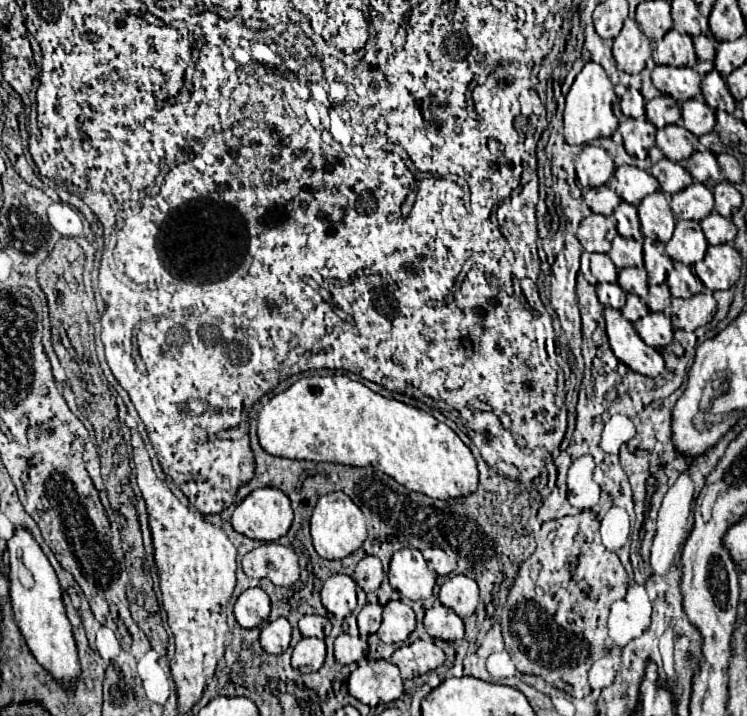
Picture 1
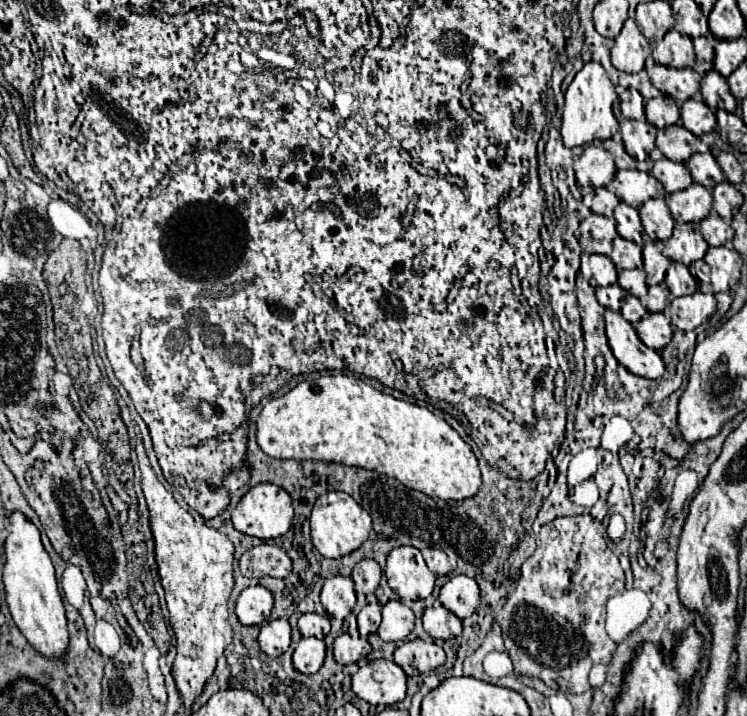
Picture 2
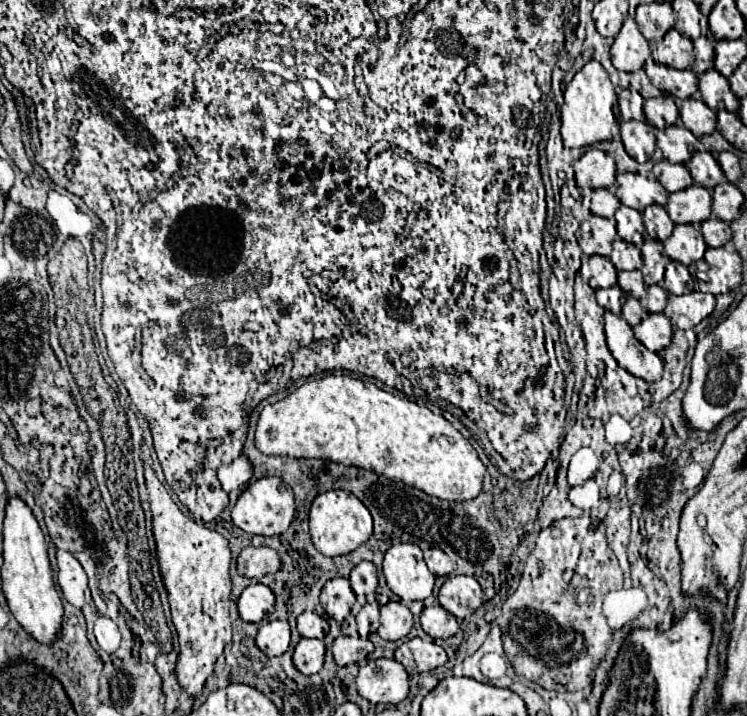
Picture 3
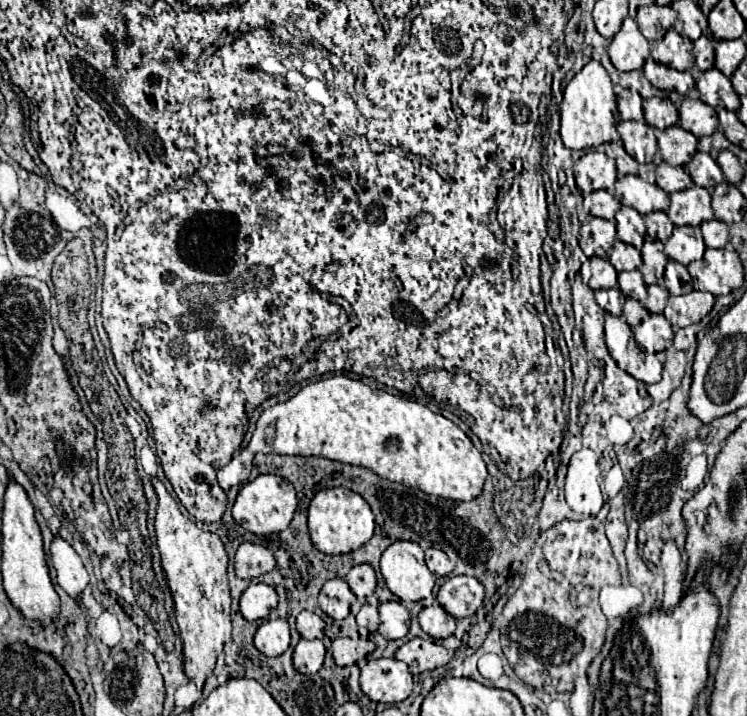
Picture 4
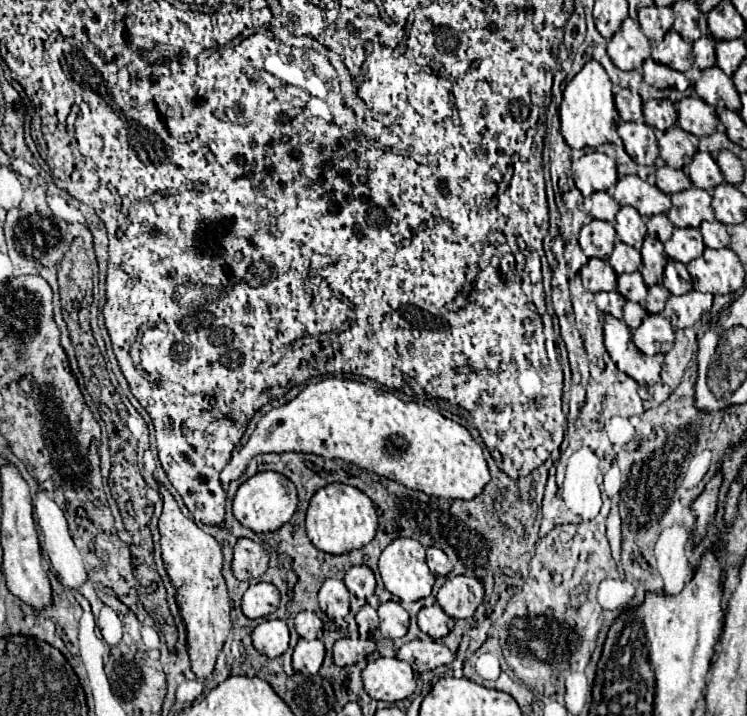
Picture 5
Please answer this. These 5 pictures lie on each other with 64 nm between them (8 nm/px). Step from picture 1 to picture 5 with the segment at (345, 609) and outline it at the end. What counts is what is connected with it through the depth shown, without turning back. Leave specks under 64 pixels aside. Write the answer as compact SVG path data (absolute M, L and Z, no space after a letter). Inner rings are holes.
M326 580L320 588L318 602L320 610L332 620L344 618L350 612L350 594L342 580Z

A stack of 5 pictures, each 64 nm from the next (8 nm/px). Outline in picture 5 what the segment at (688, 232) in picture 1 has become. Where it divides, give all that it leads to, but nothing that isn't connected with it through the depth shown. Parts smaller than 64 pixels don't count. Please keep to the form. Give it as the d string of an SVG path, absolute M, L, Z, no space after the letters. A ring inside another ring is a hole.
M676 228L672 238L664 244L664 254L682 264L688 264L702 252L704 252L704 242L698 228Z

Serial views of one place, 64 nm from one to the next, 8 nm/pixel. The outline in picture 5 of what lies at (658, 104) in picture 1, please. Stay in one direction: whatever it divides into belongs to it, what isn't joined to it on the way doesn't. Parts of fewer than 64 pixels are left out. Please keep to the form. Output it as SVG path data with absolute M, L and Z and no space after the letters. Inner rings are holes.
M648 100L644 104L644 120L652 128L668 130L676 124L678 114L670 100Z

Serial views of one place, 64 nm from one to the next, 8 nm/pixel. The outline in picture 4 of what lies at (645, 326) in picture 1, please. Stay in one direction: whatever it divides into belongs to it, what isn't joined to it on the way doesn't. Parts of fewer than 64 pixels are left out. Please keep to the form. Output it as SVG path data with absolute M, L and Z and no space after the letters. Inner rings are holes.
M650 314L636 330L634 330L634 340L636 344L654 354L654 352L662 352L668 350L672 346L674 340L674 332L672 326L664 314Z

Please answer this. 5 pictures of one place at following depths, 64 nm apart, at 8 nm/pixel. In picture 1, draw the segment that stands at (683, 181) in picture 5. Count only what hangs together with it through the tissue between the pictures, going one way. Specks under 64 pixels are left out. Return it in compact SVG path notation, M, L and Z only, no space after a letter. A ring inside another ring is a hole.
M662 158L660 162L656 162L650 172L660 182L662 192L666 192L666 194L676 194L694 182L682 164L672 162L668 158Z

